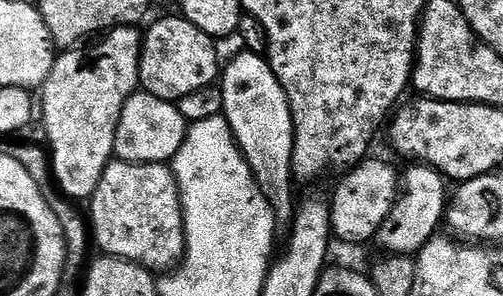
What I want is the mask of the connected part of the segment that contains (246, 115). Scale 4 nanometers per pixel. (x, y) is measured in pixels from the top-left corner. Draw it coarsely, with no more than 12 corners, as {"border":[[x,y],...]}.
{"border":[[269,60],[223,66],[223,118],[289,238],[295,131]]}

